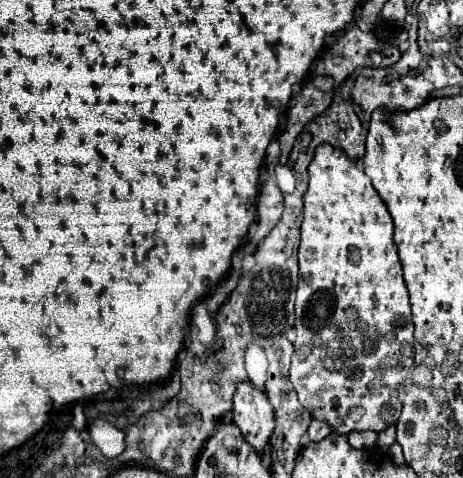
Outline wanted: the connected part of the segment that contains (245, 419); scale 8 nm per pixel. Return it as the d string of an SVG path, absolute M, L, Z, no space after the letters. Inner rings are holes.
M241 381L233 399L233 421L241 429L247 443L251 443L257 451L265 447L269 441L275 421L273 407L265 391L257 389L251 381Z

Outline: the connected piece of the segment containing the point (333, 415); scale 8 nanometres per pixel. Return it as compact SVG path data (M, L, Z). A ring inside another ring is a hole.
M327 143L317 147L309 165L309 189L303 201L299 287L295 299L297 337L293 343L291 383L301 405L313 419L327 423L333 431L341 435L353 431L379 433L399 419L415 355L415 327L397 245L393 241L393 221L361 165Z

